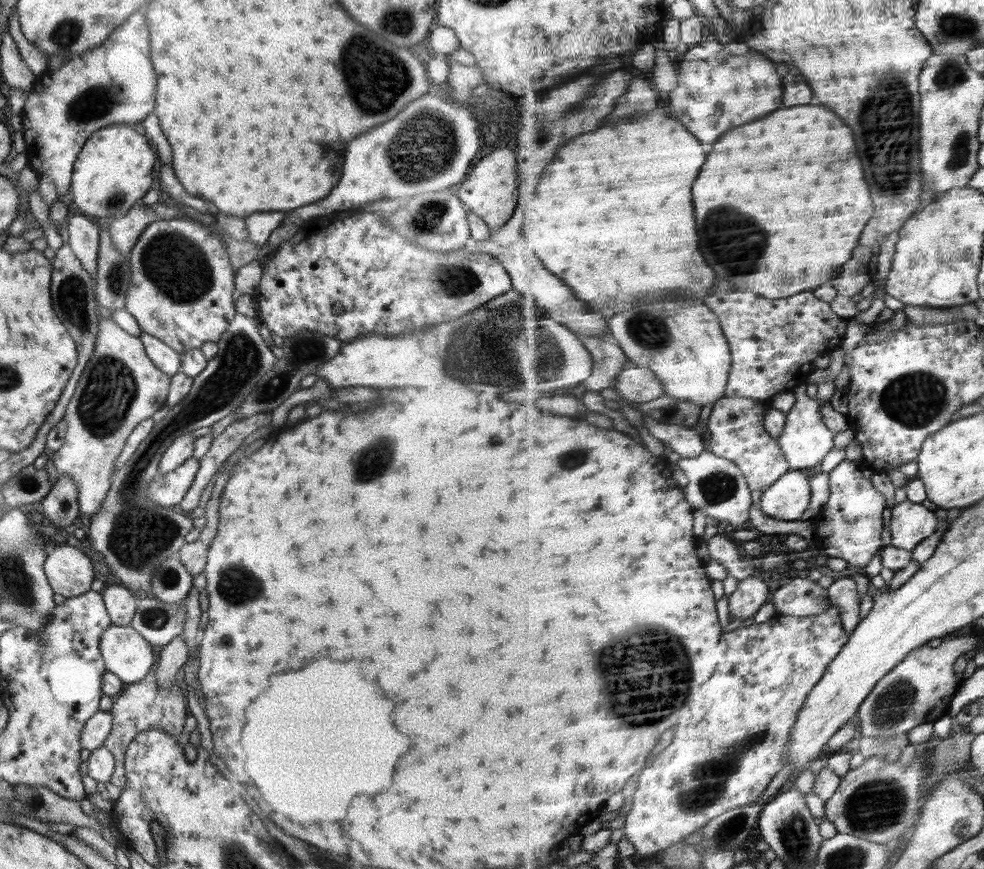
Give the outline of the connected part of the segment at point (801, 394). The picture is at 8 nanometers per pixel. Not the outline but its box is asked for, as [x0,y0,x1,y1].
[779,384,836,470]

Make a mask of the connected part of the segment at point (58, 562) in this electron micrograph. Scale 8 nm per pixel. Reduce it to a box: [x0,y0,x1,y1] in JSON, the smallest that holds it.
[44,544,95,598]

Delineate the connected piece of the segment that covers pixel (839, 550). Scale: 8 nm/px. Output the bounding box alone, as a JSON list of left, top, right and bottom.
[818,459,888,571]

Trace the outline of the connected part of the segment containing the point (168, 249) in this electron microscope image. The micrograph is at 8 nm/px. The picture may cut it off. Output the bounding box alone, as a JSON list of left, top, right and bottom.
[125,218,236,353]

